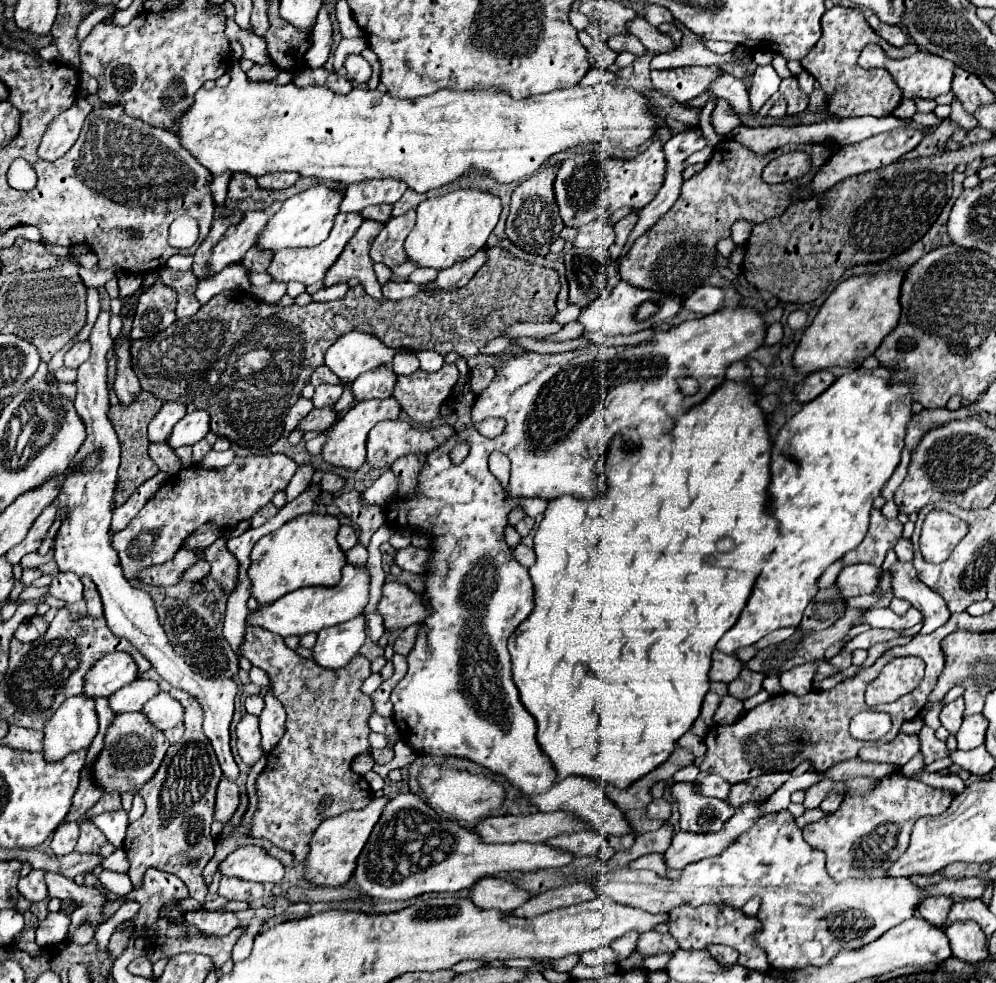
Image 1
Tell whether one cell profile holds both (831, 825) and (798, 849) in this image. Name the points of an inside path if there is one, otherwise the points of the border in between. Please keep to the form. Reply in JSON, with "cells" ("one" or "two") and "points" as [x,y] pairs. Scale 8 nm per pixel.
{"cells":"two","points":[[803,830],[804,840],[812,848],[817,848],[824,852],[825,867],[832,880],[843,882],[849,879],[871,880],[888,877]]}

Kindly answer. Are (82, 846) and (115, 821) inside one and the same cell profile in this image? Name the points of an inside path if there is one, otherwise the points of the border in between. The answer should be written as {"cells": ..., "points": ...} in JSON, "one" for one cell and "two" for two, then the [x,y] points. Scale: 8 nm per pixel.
{"cells":"two","points":[[91,819],[91,821],[104,833],[104,836],[106,836],[106,838],[109,840],[109,843],[113,844],[113,847],[116,847],[117,849]]}

